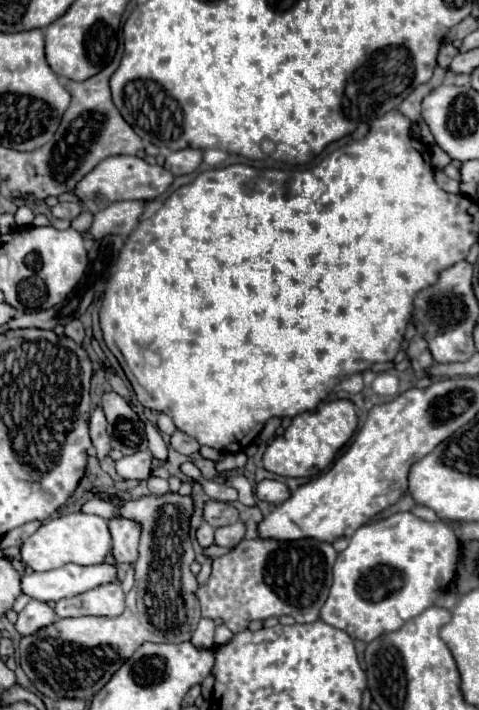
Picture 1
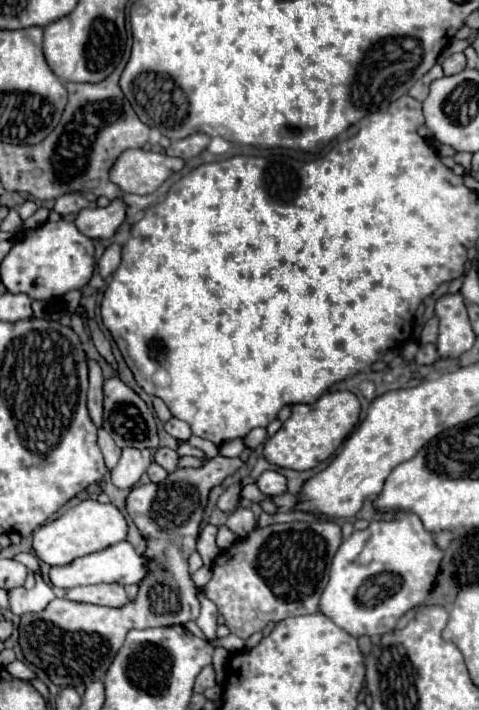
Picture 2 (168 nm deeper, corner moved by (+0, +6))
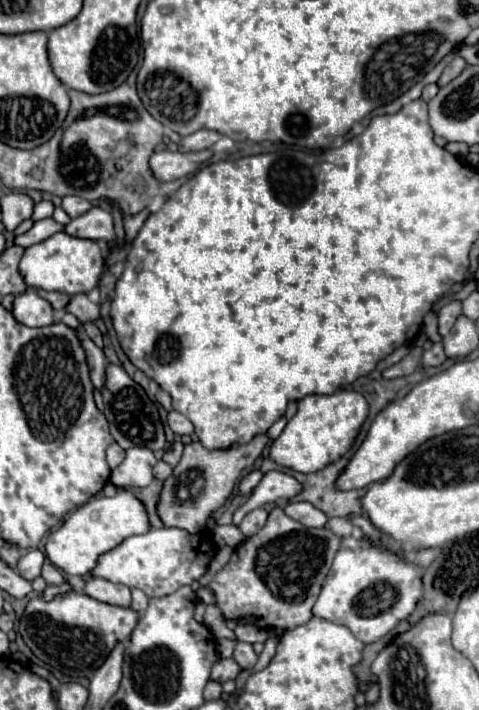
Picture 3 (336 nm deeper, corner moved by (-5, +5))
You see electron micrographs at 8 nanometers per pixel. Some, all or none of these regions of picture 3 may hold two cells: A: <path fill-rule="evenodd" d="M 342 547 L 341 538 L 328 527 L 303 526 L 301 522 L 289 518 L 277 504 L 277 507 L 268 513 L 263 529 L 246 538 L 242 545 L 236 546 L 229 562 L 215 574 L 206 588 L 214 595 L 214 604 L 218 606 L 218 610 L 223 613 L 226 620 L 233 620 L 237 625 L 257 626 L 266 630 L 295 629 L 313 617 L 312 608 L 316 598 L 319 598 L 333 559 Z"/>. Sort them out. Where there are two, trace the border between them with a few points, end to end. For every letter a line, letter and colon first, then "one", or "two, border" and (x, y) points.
A: one

